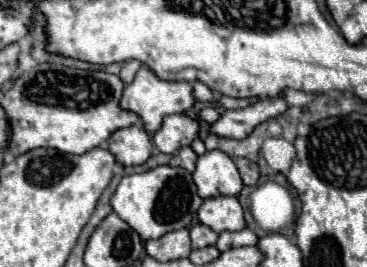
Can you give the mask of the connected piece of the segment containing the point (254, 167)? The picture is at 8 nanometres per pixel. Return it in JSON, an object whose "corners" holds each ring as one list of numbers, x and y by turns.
{"corners":[[236,158,234,162,236,162,238,170,240,170,240,176,242,176,244,184,256,184,258,182,260,174,258,174,258,164,256,162,252,162,248,158]]}

